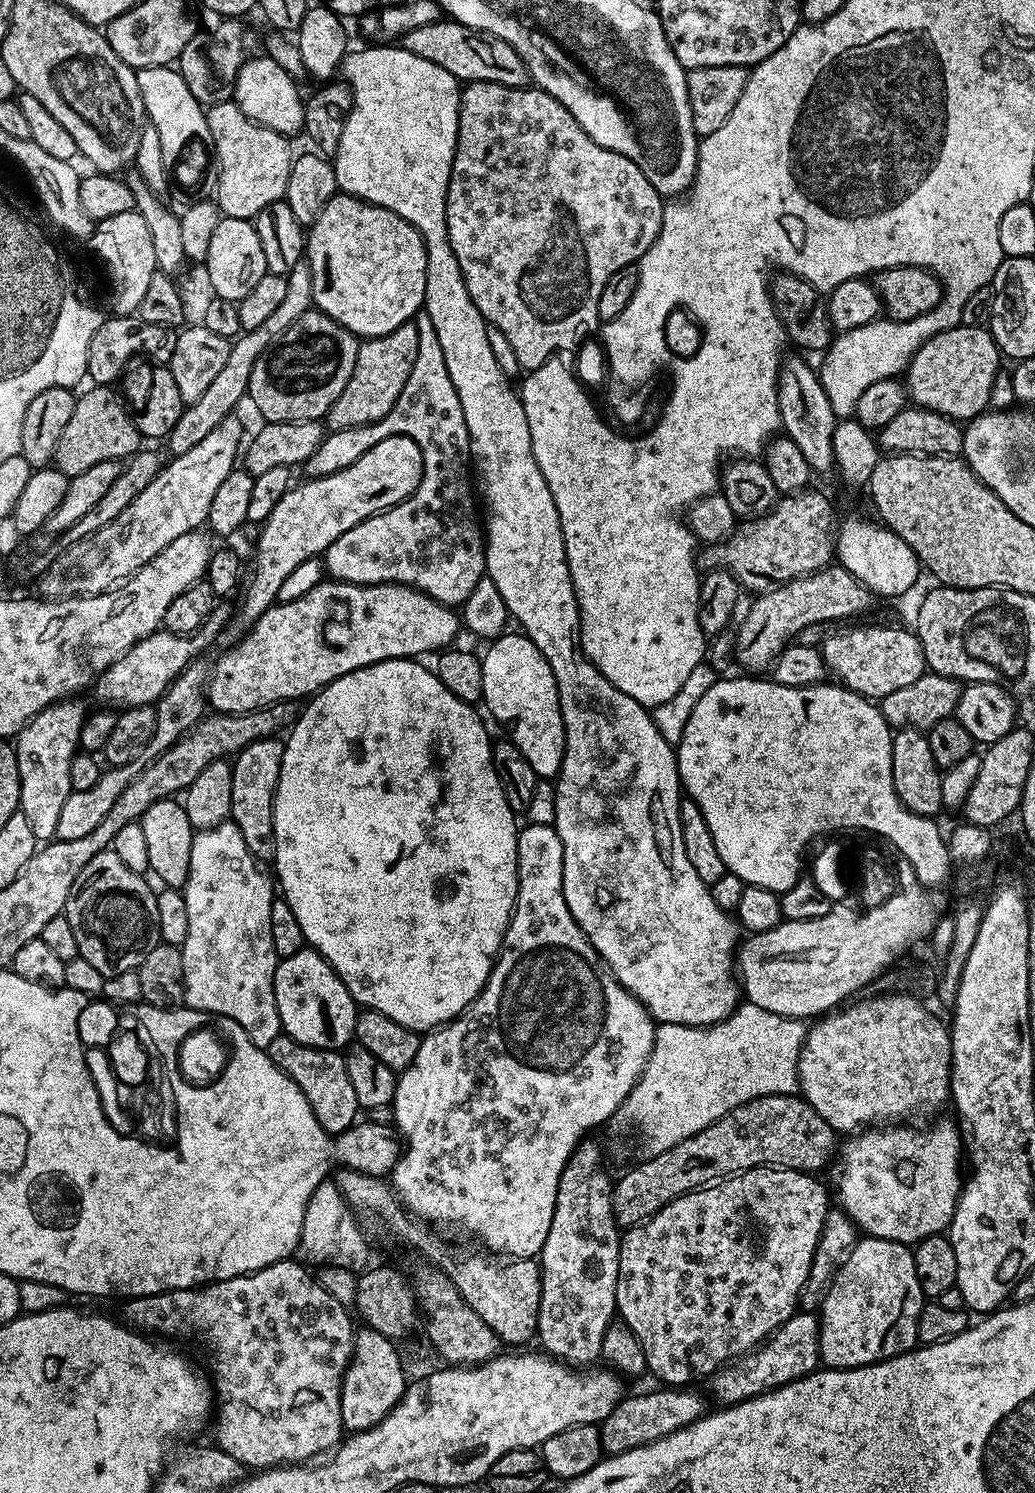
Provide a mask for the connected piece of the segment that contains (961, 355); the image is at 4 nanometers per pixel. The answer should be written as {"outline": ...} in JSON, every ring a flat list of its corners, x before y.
{"outline":[[959,326,945,332,934,334,914,354,906,369,906,391,911,403,917,408,929,408,938,414,948,416,957,422,973,420,988,408,990,390,994,386,994,378,1002,370,1002,353,994,342,991,331,987,327,966,328]]}

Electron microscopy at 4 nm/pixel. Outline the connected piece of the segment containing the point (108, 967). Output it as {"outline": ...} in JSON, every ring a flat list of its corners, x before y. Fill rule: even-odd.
{"outline":[[105,850,94,854,94,858,90,858,90,862,82,866,78,878,74,878,74,886,70,886,70,894,62,915,68,919,74,930,79,956,86,958,86,962,93,964,98,969,98,974,106,978,137,971,146,954,150,954,150,950,154,950,154,946,161,943,156,892,144,879,141,873,125,866,118,854]]}

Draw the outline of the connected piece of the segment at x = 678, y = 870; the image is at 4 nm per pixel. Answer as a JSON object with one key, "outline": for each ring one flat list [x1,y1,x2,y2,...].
{"outline":[[399,46,368,47,372,48,364,48,361,52,356,53,353,51,350,56,350,64,352,60,352,77,350,77,352,109,346,118,346,126,342,130,342,142,338,142,338,150,334,157,336,186,341,193,356,196,359,200,366,200,370,204,377,204,394,214,398,214,406,222,414,225,424,239,426,246,426,294,424,295,423,311,428,312,430,322,434,322,434,334,438,334,438,346,442,346,442,355,446,357,446,370,450,370,450,382,454,382,458,402,462,402,462,414,466,418,466,430,472,451,470,460,474,465,475,475,478,477,479,491,480,488,484,491,482,508,483,511,484,508,488,511,484,542,486,575,491,578,492,585,502,593,502,599,506,601,508,607,509,617,515,623,517,620,521,624,519,627,522,629,523,635,529,636,534,642,534,646,538,646,538,650,542,650,542,658,546,658,546,662,550,662,550,670,554,674,554,682,560,699,560,713,564,719,564,757,562,758,560,773,554,778,556,785,556,822,554,827,558,838,562,838,562,846,564,847,562,890,566,898,566,906,570,906,570,914,574,918,574,922,578,922,582,934,586,934,586,938,592,943,594,950,608,967,613,978,630,995,638,998,638,1002,642,1002,642,1006,651,1014,657,1025,685,1024,691,1028,702,1028,710,1024,719,1024,720,1021,725,1020,727,1016,736,1011,742,1000,742,989,734,975,734,957,742,940,741,929,738,927,737,921,729,913,723,912,718,906,718,902,714,902,711,887,704,884,702,878,698,878,694,866,690,866,690,858,686,858,686,846,682,846,682,826,678,822,682,785,673,745,668,744,666,739,662,738,662,734,658,732,658,727,652,720,651,711,643,708,638,702,634,702,634,698,630,698,630,694,622,694,622,690,615,688,587,660,580,648,580,608,576,605,576,591,572,588,570,570,566,562,562,526,558,518,558,510,554,506,554,498,546,486,546,478,542,478,542,470,534,458,534,450,530,442,530,426,526,422,526,410,520,401,519,391,514,390,514,384,512,388,513,381,500,369,498,362,494,359,494,350,490,350,490,338,488,337,490,325,478,310,478,306,474,306,474,302,470,298,470,290,466,290,466,282,462,278,458,258,454,258,454,250,450,246,448,227,446,226,446,202,448,201,448,183,450,182,452,159,456,153,456,139,458,138,461,81,456,80,454,74,450,74,450,70,442,70,442,66,434,66,434,62,426,62,426,58,418,58,418,54,410,54,410,50,405,48]]}

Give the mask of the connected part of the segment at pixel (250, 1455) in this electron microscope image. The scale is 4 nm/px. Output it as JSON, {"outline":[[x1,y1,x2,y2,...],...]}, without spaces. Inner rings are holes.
{"outline":[[289,1258,279,1260,262,1270,251,1272,238,1278,217,1280,215,1284,183,1288,182,1290,163,1292,153,1296,134,1296,125,1303,128,1305,124,1308,124,1316,122,1315,123,1323,130,1328,135,1328,141,1334,151,1334,156,1338,175,1338,177,1341,192,1340,195,1336,201,1336,204,1339,204,1348,208,1351,209,1358,212,1359,210,1384,214,1389,215,1447,226,1450,226,1454,234,1454,234,1458,238,1458,238,1462,248,1470,263,1470,290,1464,304,1464,311,1461,308,1459,311,1456,318,1455,319,1452,325,1451,324,1453,327,1453,329,1450,335,1449,342,1440,344,1423,342,1422,342,1410,340,1409,340,1379,344,1376,346,1366,352,1360,353,1317,350,1315,350,1312,350,1317,348,1317,348,1312,344,1309,343,1302,334,1293,327,1292,307,1270,309,1271,299,1259]]}

